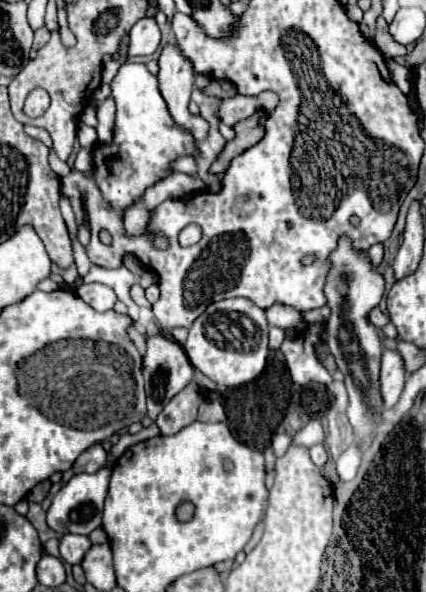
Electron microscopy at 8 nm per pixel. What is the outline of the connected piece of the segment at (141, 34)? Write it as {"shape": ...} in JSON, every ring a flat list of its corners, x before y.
{"shape":[[153,17,137,21,129,33,129,55,153,55,161,41,161,31]]}

